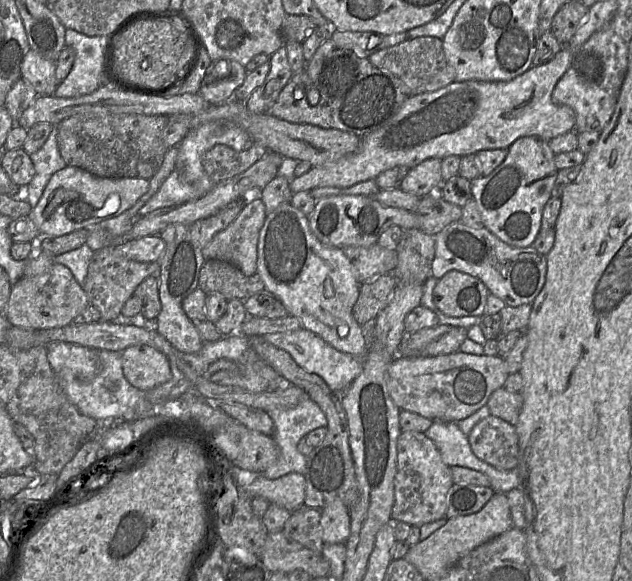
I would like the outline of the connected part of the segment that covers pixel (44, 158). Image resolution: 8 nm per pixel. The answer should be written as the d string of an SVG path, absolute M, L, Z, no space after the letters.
M53 125L44 145L37 152L30 155L35 167L35 175L32 181L23 189L21 197L24 197L33 208L40 201L52 175L67 167L58 148L57 134L58 125Z

